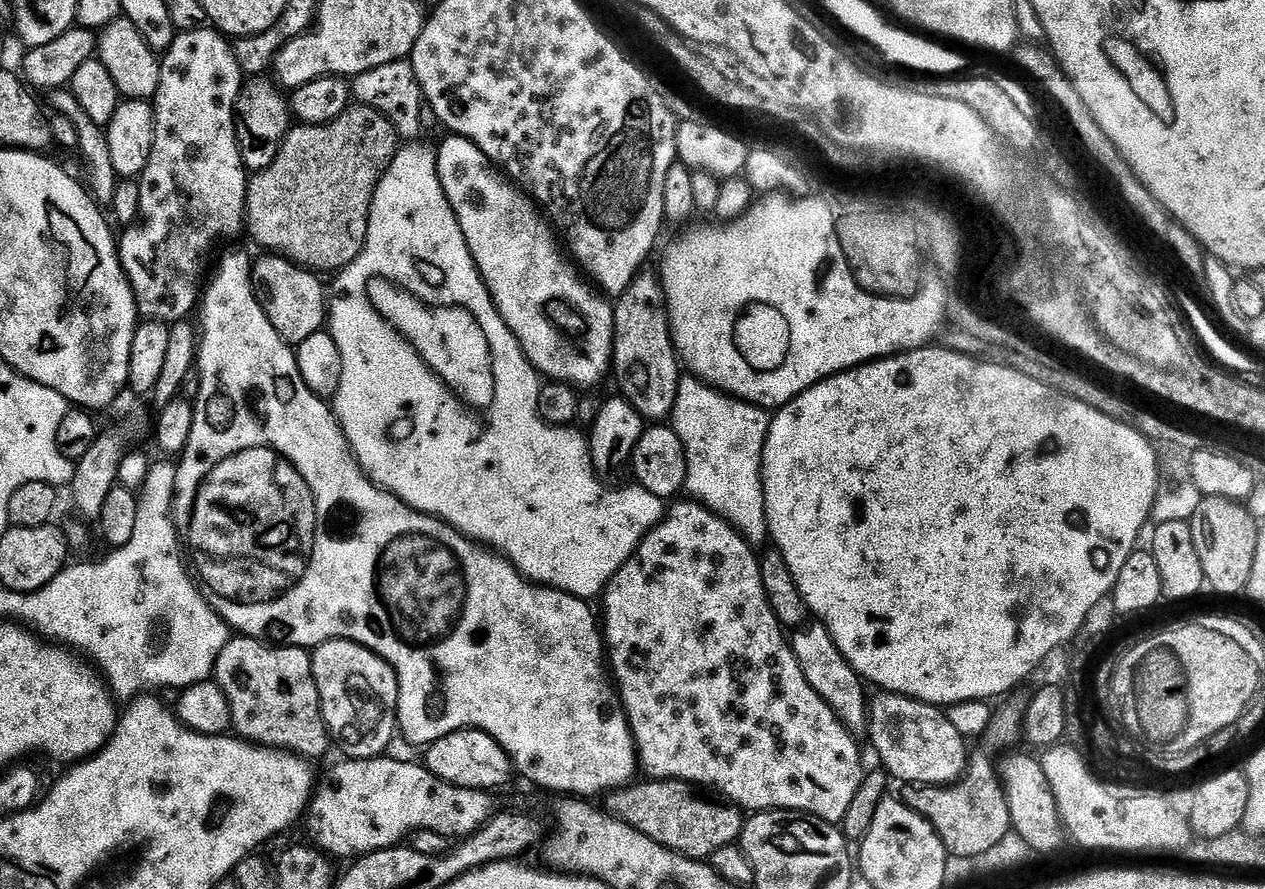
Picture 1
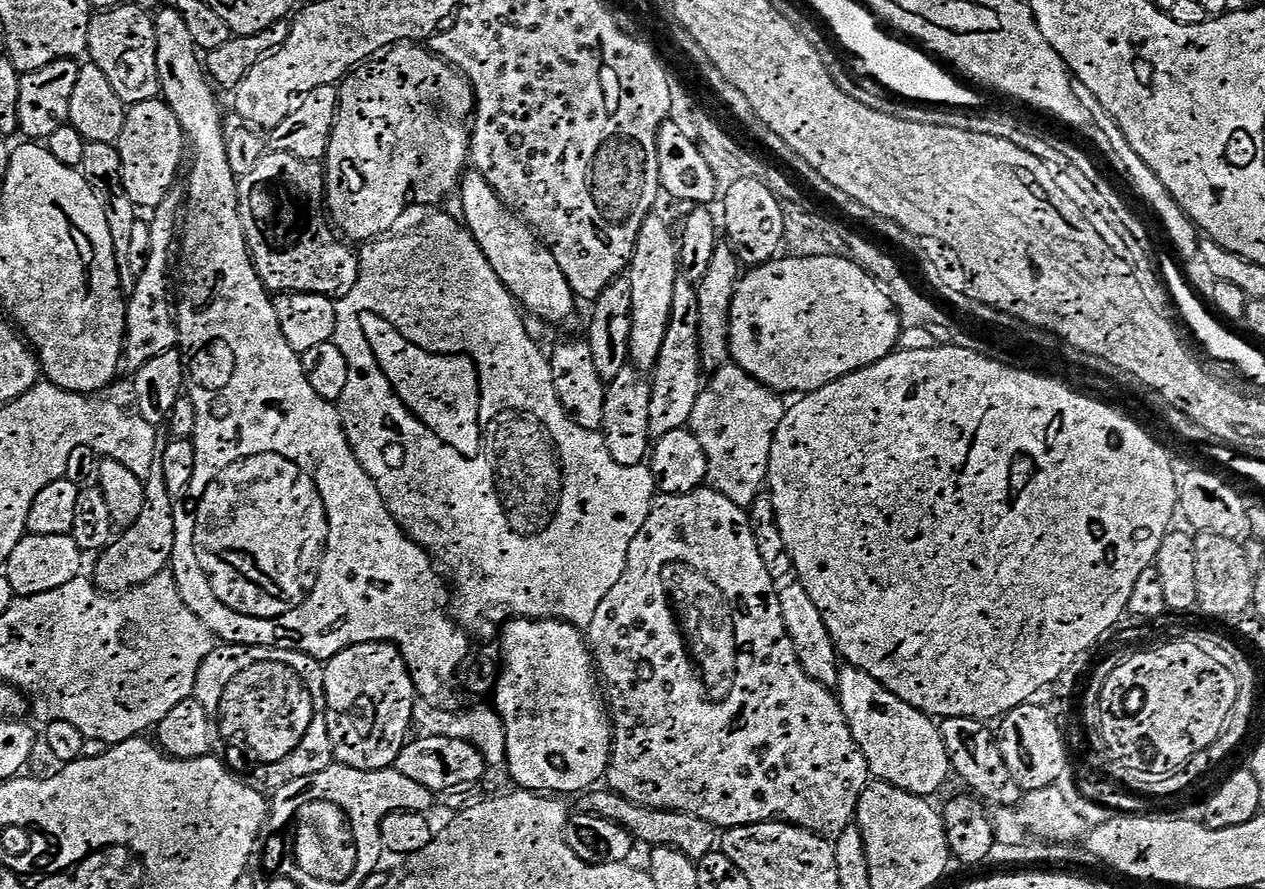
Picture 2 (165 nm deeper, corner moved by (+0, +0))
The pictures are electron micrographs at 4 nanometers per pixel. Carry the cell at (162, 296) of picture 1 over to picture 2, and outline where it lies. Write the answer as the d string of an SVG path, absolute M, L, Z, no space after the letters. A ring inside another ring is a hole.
M164 199L151 213L152 225L148 228L148 261L132 288L132 296L126 300L126 335L123 359L127 361L129 373L136 373L141 364L158 358L158 354L173 351L178 344L178 328L174 323L174 304L168 301L168 259L174 256L174 245L178 240L178 224L172 221L168 211L171 199Z

